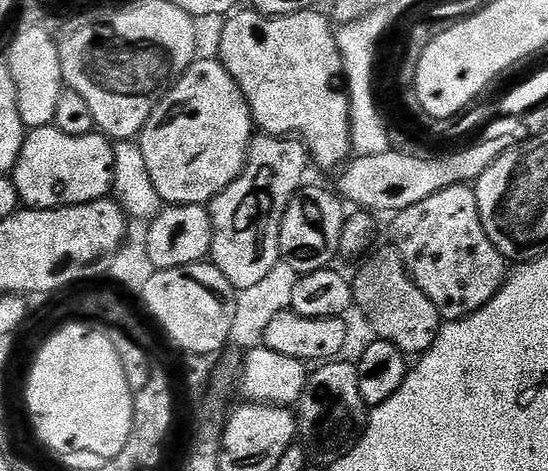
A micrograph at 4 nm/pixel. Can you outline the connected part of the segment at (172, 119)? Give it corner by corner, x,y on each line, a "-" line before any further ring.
196,58
169,93
153,109
149,121
137,136
137,142
145,157
153,186
167,205
210,204
247,166
247,153
251,150
253,124
247,99
241,93
237,81
225,69
218,58

